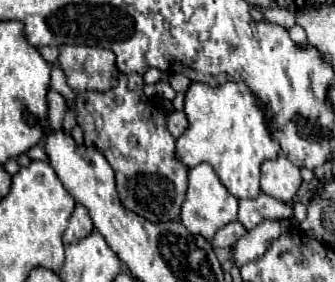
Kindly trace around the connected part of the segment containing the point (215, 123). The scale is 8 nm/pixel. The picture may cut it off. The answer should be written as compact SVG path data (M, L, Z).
M192 83L184 95L184 113L188 117L188 129L176 139L176 159L188 169L200 163L212 165L220 183L236 199L260 195L260 163L264 159L276 159L280 147L270 139L268 119L244 83L226 83L218 89Z

